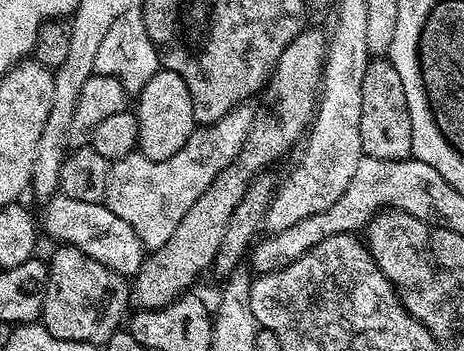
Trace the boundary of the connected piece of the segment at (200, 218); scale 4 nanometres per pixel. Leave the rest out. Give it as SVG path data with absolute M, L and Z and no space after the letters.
M304 26L302 33L289 41L285 53L281 53L269 80L271 108L256 118L234 163L215 178L213 185L209 185L209 189L205 189L197 201L193 201L193 209L189 209L189 213L181 217L177 229L173 229L173 237L144 258L141 269L134 275L129 287L129 295L136 308L164 307L194 288L191 286L195 278L214 264L221 237L225 234L225 225L229 225L229 217L233 217L233 209L237 209L241 197L245 197L252 179L264 169L271 169L282 155L289 154L291 146L299 138L300 142L308 132L315 117L317 94L321 89L323 64L329 44L328 36L323 36L311 26Z

